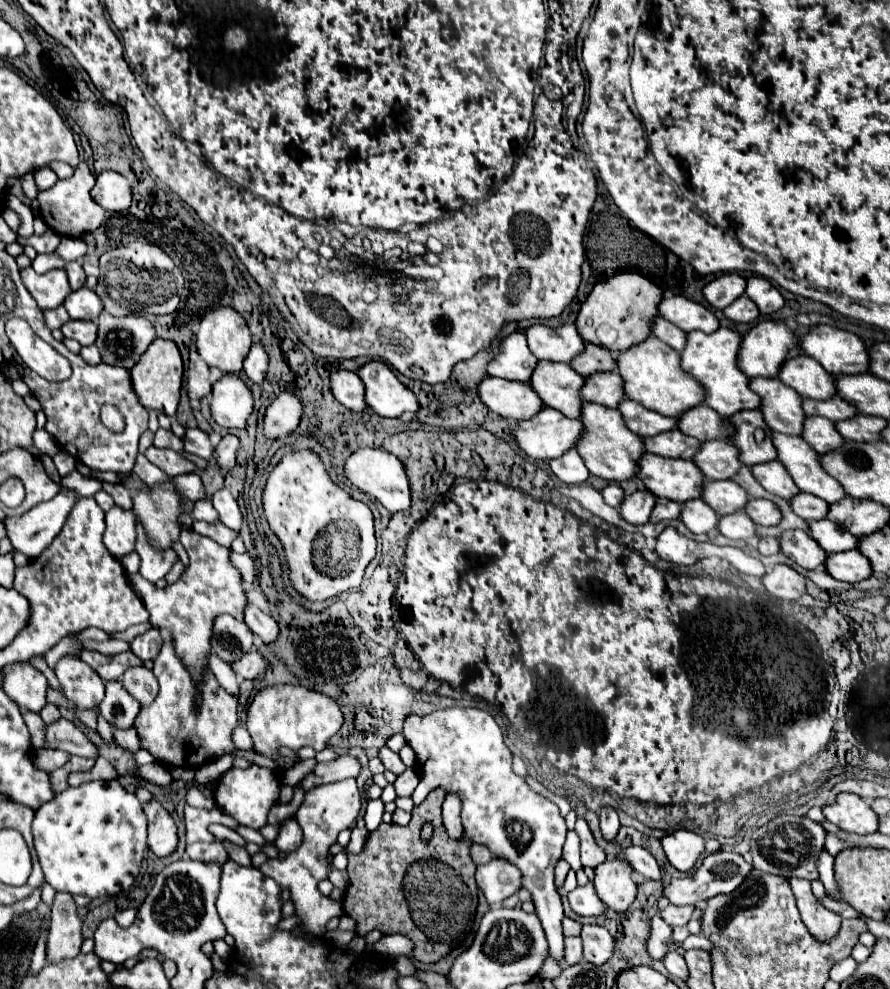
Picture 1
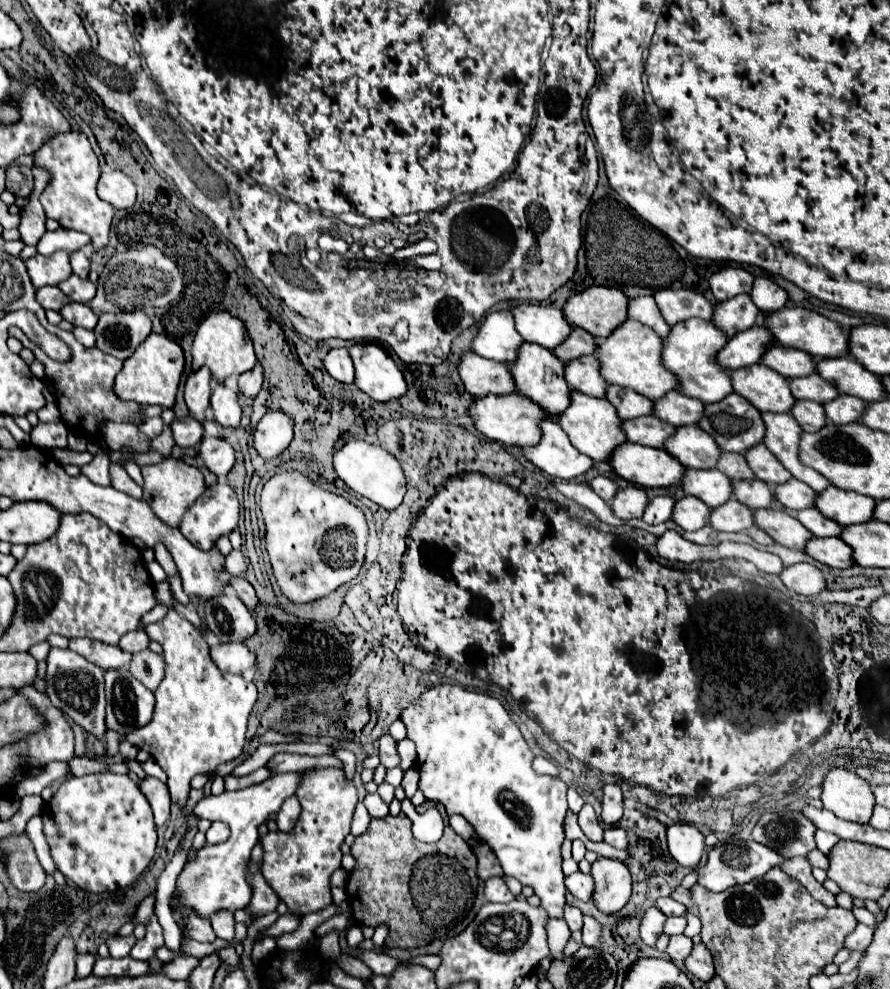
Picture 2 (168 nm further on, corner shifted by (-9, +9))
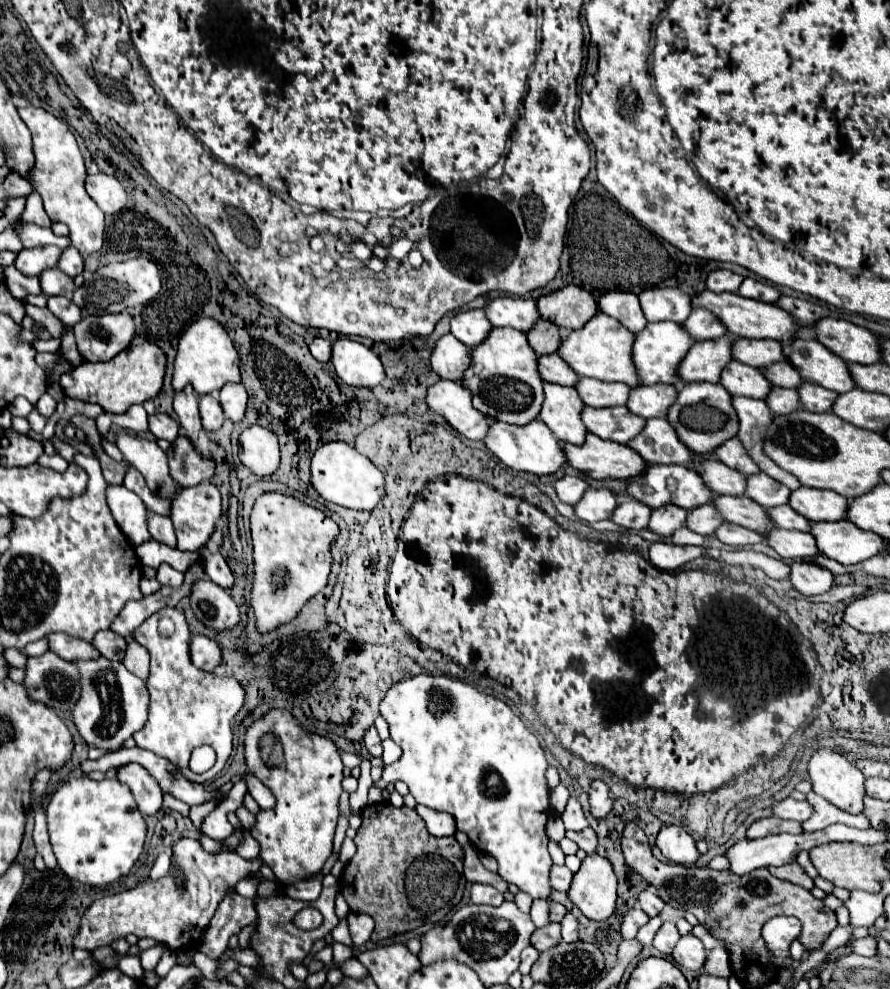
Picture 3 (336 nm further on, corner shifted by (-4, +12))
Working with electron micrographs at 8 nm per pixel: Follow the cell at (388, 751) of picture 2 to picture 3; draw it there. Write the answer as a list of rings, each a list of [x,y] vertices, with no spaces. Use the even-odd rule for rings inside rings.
[[[371,726],[371,728],[365,732],[363,742],[365,742],[365,748],[367,748],[367,752],[369,752],[371,756],[381,756],[381,754],[383,754],[383,748],[381,748],[381,738],[379,738],[379,734],[377,734],[375,726]]]

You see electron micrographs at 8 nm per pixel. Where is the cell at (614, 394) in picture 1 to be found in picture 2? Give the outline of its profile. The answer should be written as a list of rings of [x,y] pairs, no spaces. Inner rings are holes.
[[[584,355],[580,359],[568,361],[564,365],[564,379],[568,379],[568,387],[582,391],[592,397],[604,397],[608,383],[600,375],[600,365],[594,355]]]

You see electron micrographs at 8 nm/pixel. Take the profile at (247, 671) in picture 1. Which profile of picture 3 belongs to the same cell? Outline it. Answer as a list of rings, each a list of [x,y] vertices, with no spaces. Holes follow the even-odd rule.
[[[207,636],[191,638],[191,662],[207,672],[213,672],[223,662],[221,646]]]

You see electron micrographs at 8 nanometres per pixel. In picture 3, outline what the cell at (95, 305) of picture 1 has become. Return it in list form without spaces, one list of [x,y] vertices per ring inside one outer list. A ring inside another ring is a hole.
[[[59,268],[41,272],[39,280],[41,280],[41,288],[43,288],[45,296],[63,296],[63,294],[71,294],[75,290],[73,278],[65,276]]]

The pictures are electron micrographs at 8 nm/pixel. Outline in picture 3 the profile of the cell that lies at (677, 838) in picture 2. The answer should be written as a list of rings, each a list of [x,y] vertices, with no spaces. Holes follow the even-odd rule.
[[[675,824],[663,826],[657,836],[657,846],[661,854],[673,864],[695,864],[699,858],[699,850],[695,846],[693,836]]]

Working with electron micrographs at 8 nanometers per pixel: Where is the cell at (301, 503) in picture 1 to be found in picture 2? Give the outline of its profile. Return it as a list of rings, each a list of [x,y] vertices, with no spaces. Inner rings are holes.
[[[292,471],[266,481],[260,495],[266,525],[266,551],[272,575],[292,603],[312,603],[358,575],[364,563],[368,527],[360,507],[340,495],[312,485],[304,475]]]

